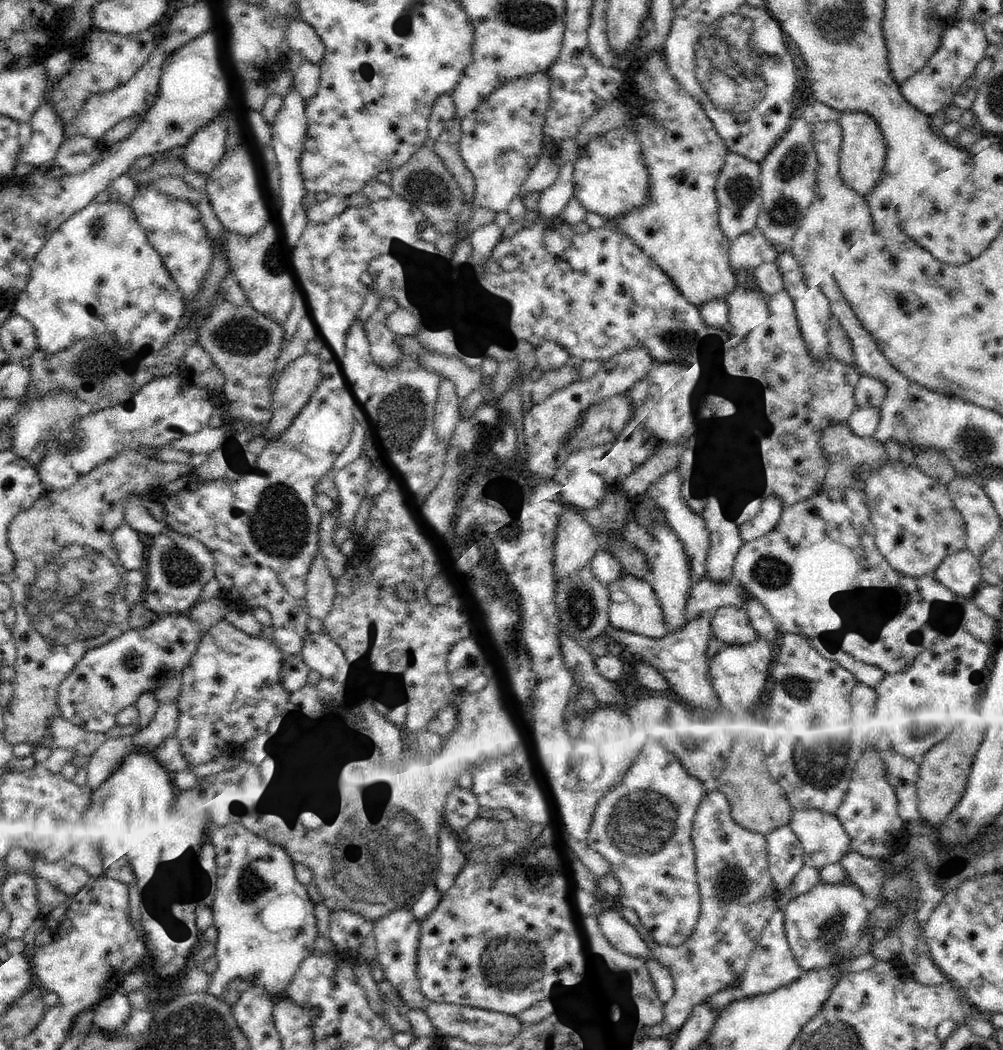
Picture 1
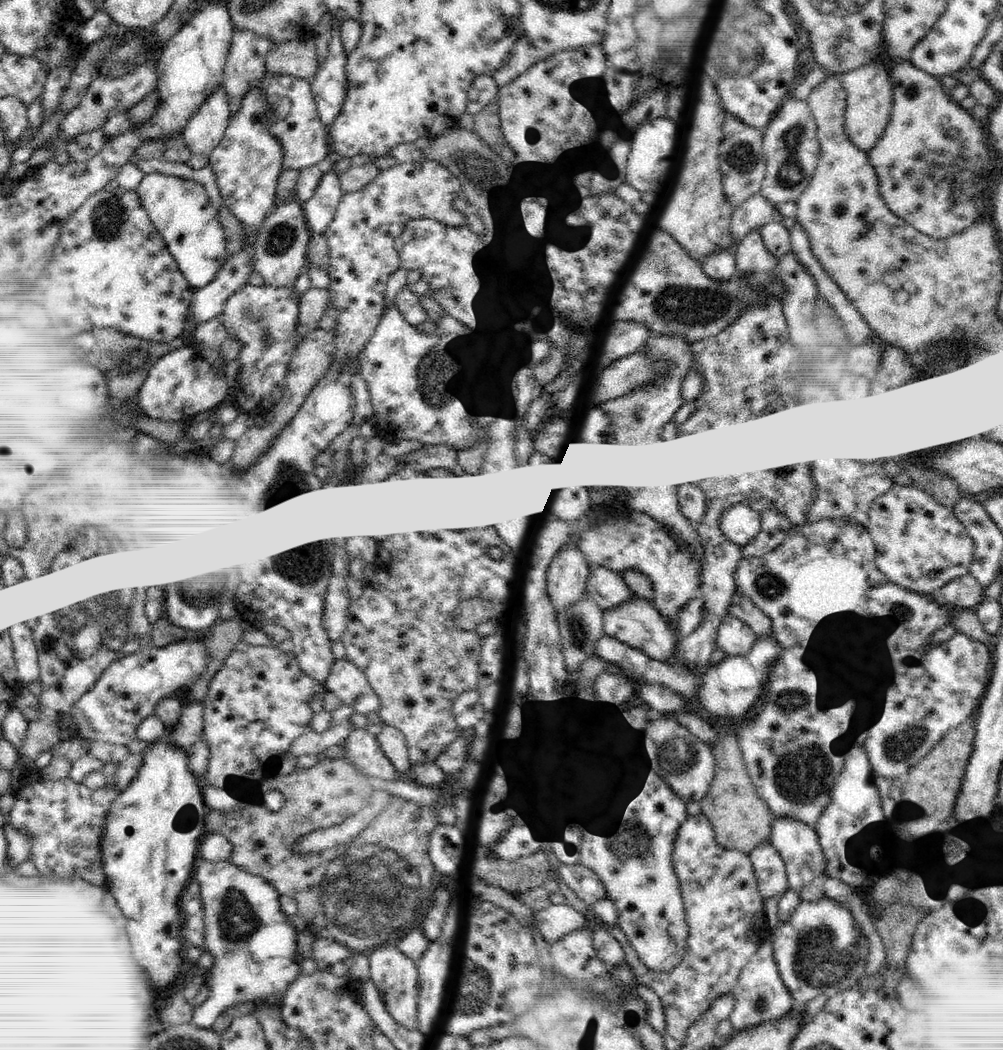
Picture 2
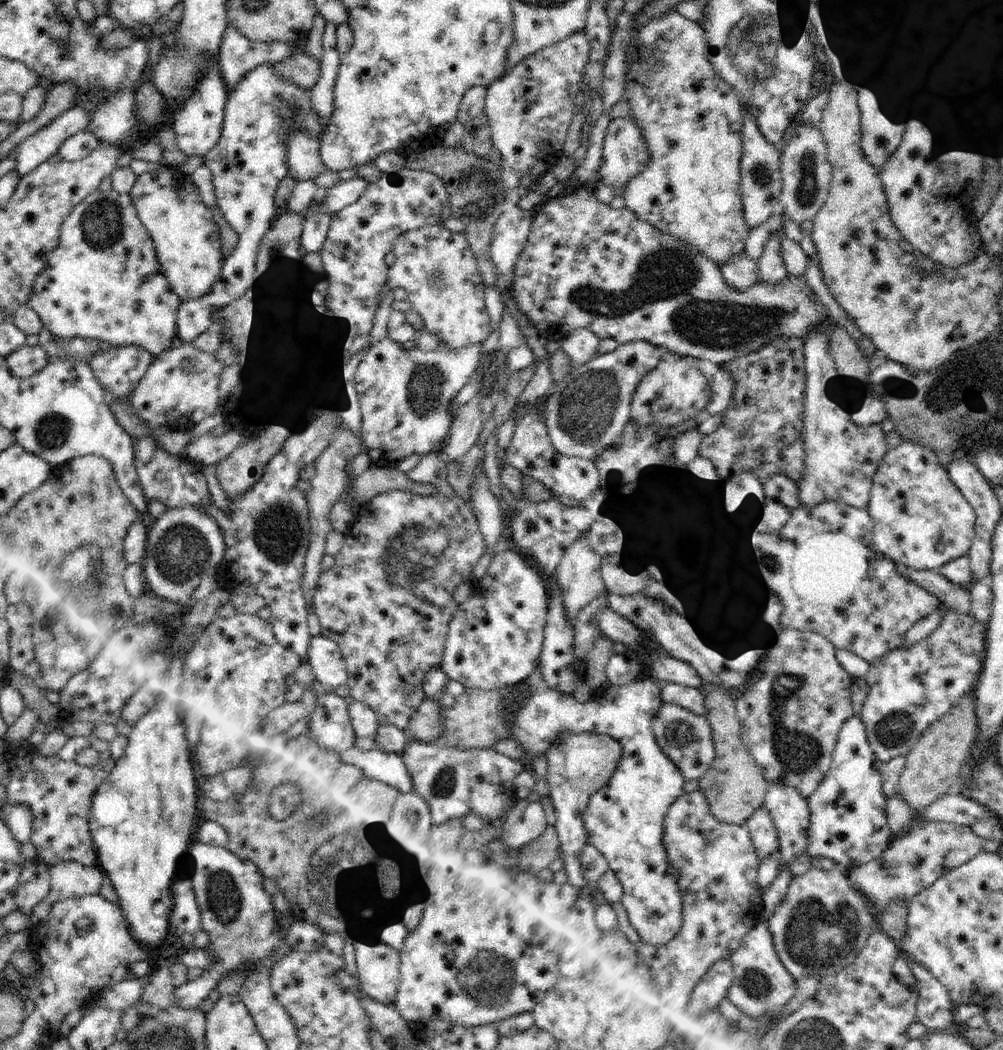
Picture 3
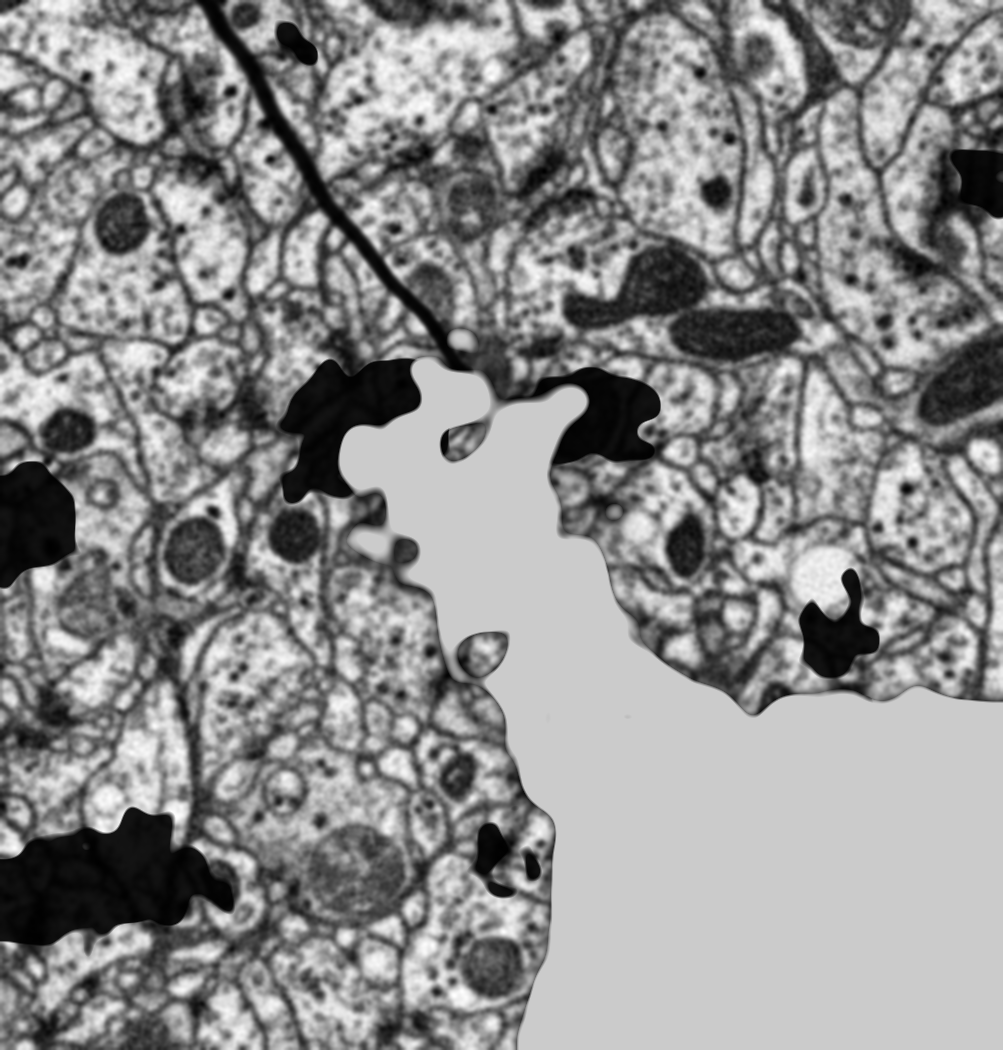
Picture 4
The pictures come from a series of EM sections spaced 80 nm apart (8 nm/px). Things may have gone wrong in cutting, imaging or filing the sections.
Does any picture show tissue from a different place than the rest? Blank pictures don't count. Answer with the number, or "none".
none

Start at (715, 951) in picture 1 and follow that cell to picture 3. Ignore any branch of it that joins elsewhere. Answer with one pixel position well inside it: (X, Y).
(717, 869)

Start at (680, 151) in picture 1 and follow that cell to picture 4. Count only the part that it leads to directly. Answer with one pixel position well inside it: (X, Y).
(683, 183)

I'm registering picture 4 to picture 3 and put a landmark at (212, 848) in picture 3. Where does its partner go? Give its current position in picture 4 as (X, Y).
(211, 841)

